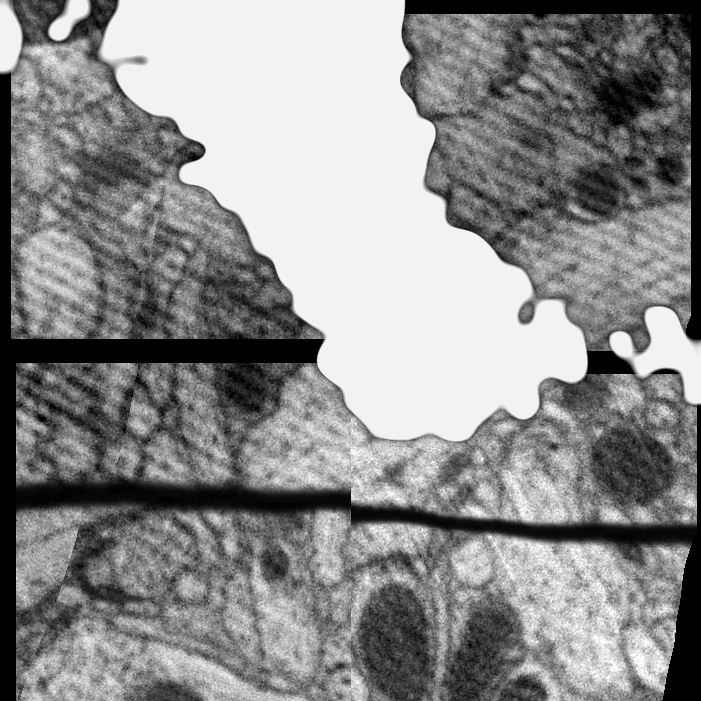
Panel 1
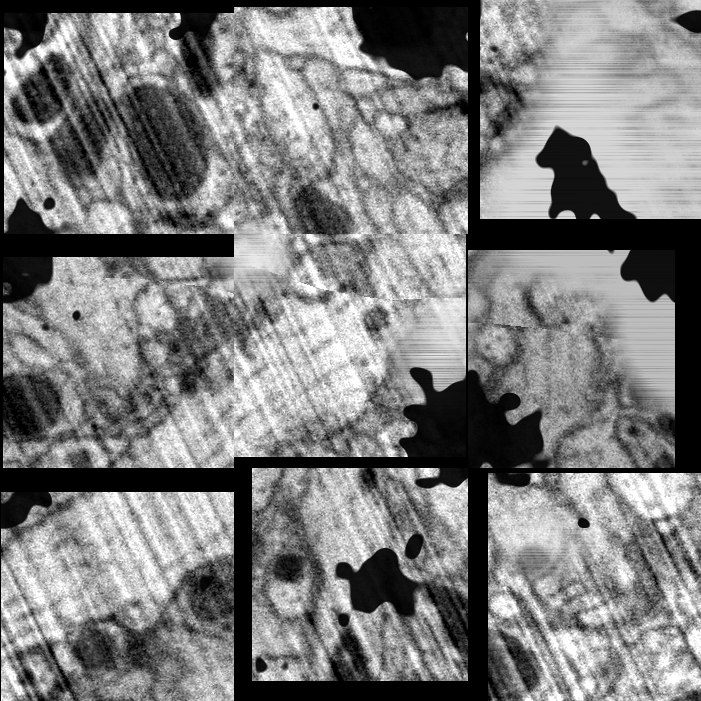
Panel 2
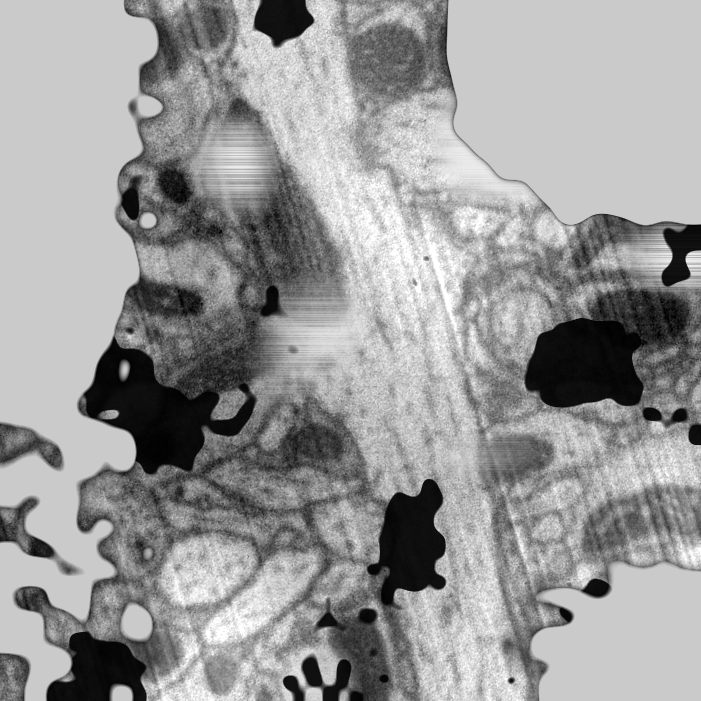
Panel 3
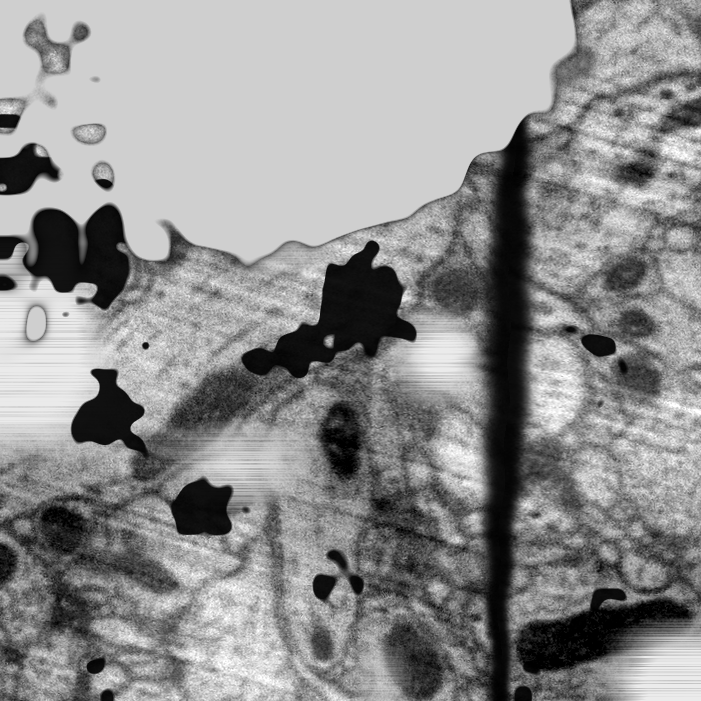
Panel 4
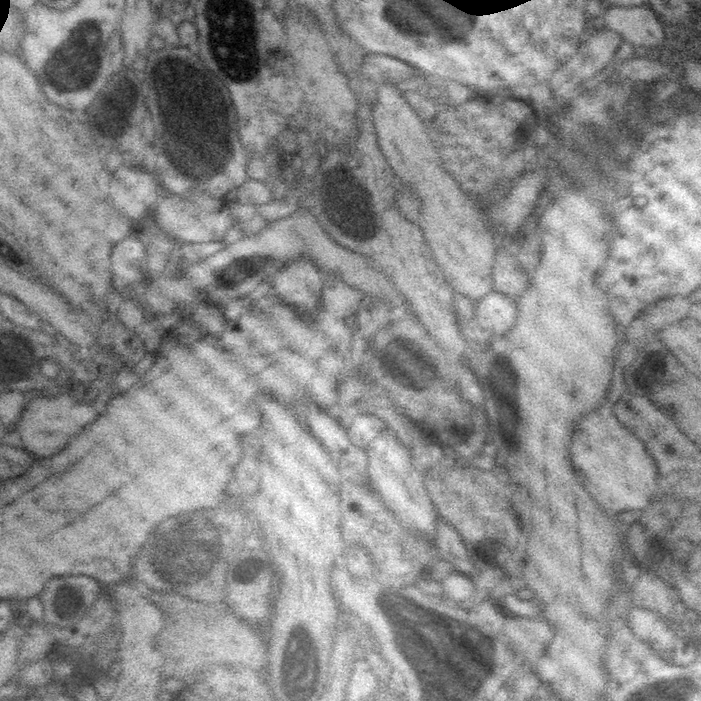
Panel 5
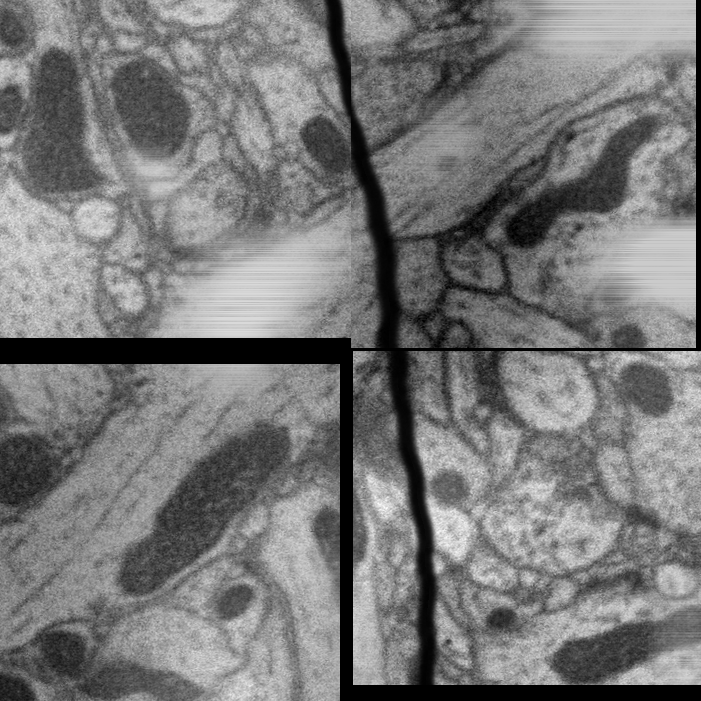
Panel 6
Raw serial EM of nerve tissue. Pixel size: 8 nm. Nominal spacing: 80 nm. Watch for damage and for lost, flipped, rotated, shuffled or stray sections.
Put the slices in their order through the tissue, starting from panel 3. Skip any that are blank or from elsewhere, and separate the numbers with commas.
3, 6, 4, 1, 2, 5

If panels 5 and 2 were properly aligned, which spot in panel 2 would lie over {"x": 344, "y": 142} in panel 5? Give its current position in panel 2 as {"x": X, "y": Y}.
{"x": 313, "y": 158}

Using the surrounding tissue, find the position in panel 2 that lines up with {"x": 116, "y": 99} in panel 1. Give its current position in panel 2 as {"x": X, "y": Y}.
{"x": 614, "y": 650}

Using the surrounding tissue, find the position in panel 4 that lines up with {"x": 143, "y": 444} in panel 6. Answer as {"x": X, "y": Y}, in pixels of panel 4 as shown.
{"x": 163, "y": 333}

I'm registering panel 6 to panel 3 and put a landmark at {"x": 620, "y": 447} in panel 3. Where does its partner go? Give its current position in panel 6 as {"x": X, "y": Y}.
{"x": 280, "y": 63}

